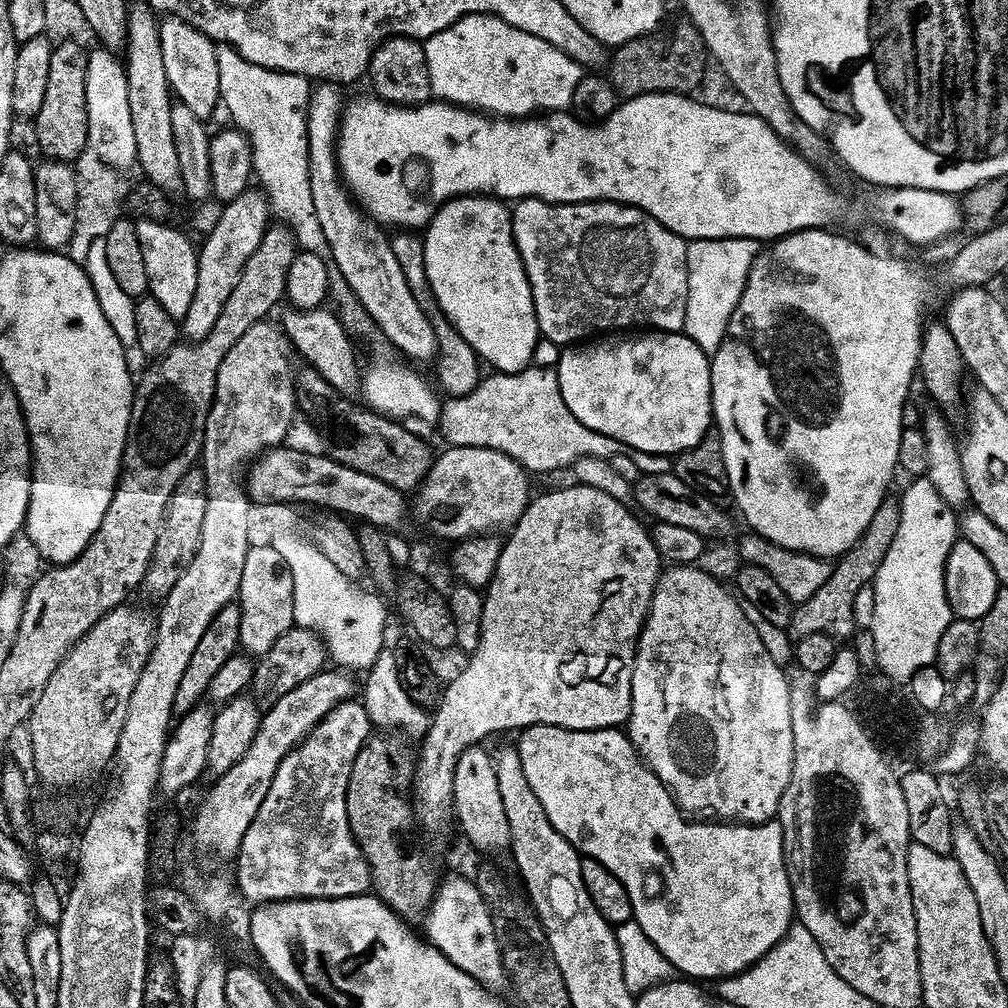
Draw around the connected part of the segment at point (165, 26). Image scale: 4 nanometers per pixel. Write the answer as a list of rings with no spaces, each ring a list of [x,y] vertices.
[[[179,16],[161,19],[159,25],[162,63],[166,66],[166,78],[172,87],[173,97],[179,103],[190,106],[190,110],[194,110],[200,120],[207,121],[212,107],[221,103],[217,45],[209,36],[202,34]]]

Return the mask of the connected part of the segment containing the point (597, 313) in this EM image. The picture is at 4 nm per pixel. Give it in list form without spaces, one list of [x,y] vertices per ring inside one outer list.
[[[526,196],[515,201],[510,208],[514,242],[518,246],[518,254],[524,263],[526,278],[530,282],[530,290],[534,298],[536,321],[540,327],[541,337],[561,346],[571,346],[577,342],[587,341],[597,334],[608,334],[611,328],[628,328],[624,330],[655,330],[657,332],[679,332],[686,322],[686,294],[688,293],[688,253],[689,241],[683,236],[674,234],[662,222],[658,222],[650,214],[646,214],[635,204],[619,204],[613,200],[587,200],[581,204],[551,204],[533,196]]]

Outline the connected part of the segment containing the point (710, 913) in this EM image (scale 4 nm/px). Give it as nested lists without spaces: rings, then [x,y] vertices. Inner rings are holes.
[[[535,724],[519,733],[518,749],[521,766],[529,786],[537,795],[546,818],[552,823],[578,853],[589,860],[597,860],[606,870],[610,870],[622,882],[626,894],[630,894],[632,914],[636,925],[644,931],[646,938],[654,942],[654,946],[668,960],[673,969],[676,968],[681,977],[691,978],[696,982],[713,980],[719,982],[727,977],[745,972],[752,964],[757,964],[774,945],[778,943],[794,923],[794,905],[792,903],[792,887],[788,881],[788,867],[784,865],[784,835],[780,829],[779,819],[766,820],[762,824],[745,824],[743,822],[713,822],[708,818],[689,818],[679,804],[672,799],[672,793],[660,779],[652,773],[651,768],[640,759],[631,740],[620,728],[599,728],[589,732],[575,732],[569,728],[559,728],[549,724]]]

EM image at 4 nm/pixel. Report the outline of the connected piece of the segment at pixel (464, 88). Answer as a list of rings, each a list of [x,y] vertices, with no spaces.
[[[463,16],[449,28],[429,36],[423,45],[433,97],[437,101],[479,110],[496,118],[527,118],[533,114],[567,109],[574,98],[574,86],[578,86],[582,75],[582,65],[562,54],[558,46],[550,46],[550,42],[542,42],[542,38],[534,38],[534,34],[526,34],[526,30],[518,30],[497,16]]]

